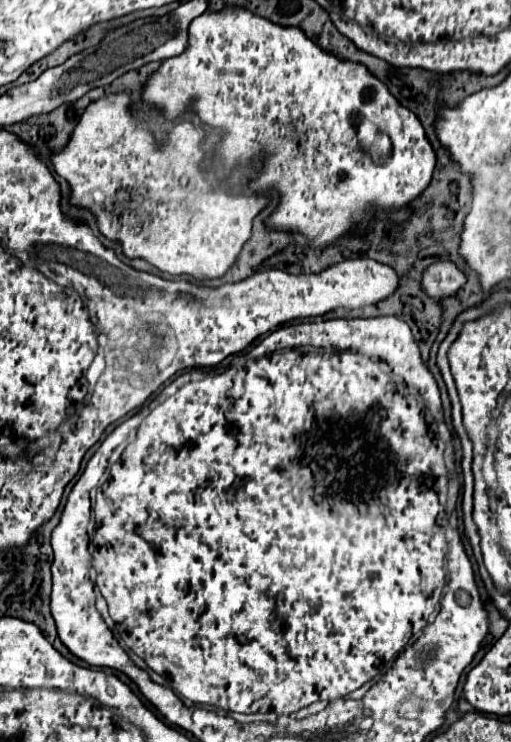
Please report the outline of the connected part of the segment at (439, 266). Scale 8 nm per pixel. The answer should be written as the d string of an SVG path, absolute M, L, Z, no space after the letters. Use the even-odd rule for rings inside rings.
M442 260L430 264L420 278L420 288L430 298L448 298L464 288L468 276L454 262Z

